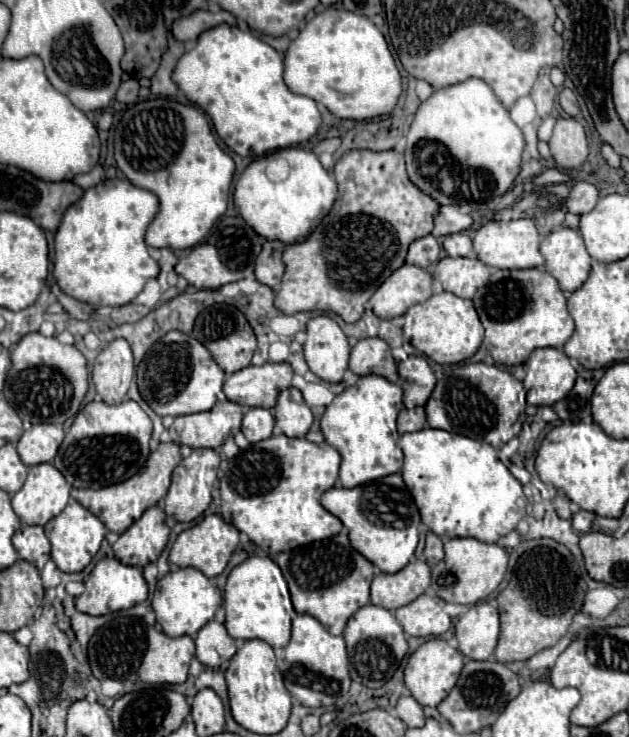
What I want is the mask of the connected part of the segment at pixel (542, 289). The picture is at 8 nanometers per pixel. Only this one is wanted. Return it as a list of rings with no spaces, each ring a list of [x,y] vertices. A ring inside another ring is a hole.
[[[495,269],[491,273],[487,287],[477,291],[477,295],[473,297],[473,303],[479,313],[481,323],[485,327],[483,347],[489,351],[493,361],[499,365],[507,365],[507,367],[521,365],[531,355],[531,351],[537,347],[561,349],[575,331],[575,323],[567,311],[567,297],[559,289],[559,285],[555,291],[555,277],[549,275],[545,269],[515,269],[515,271]]]

